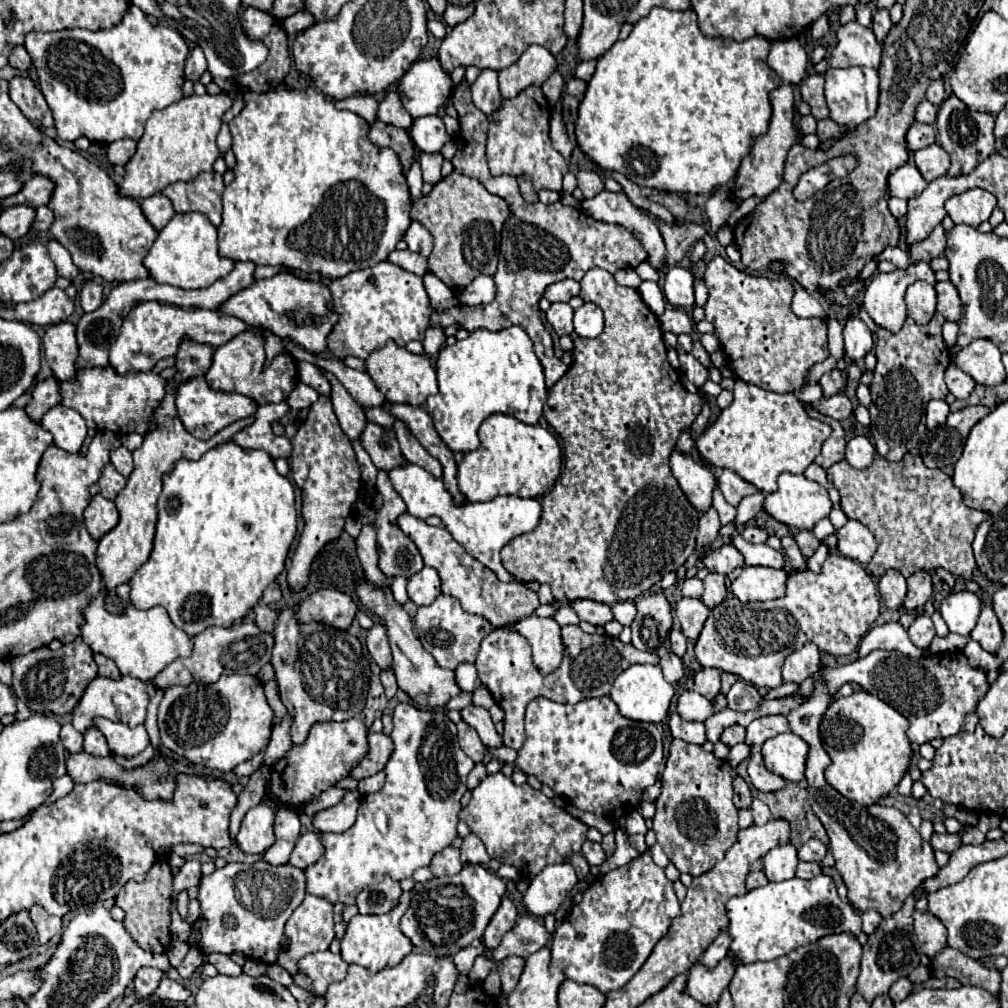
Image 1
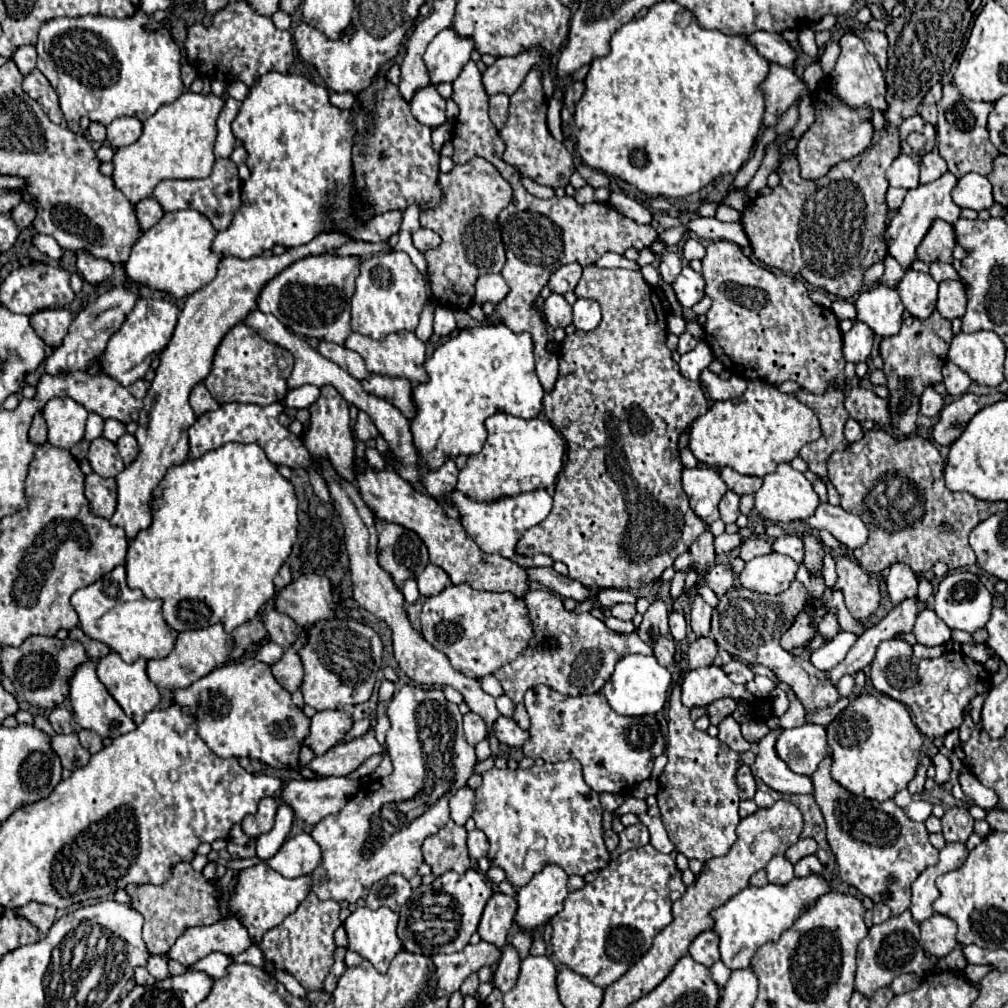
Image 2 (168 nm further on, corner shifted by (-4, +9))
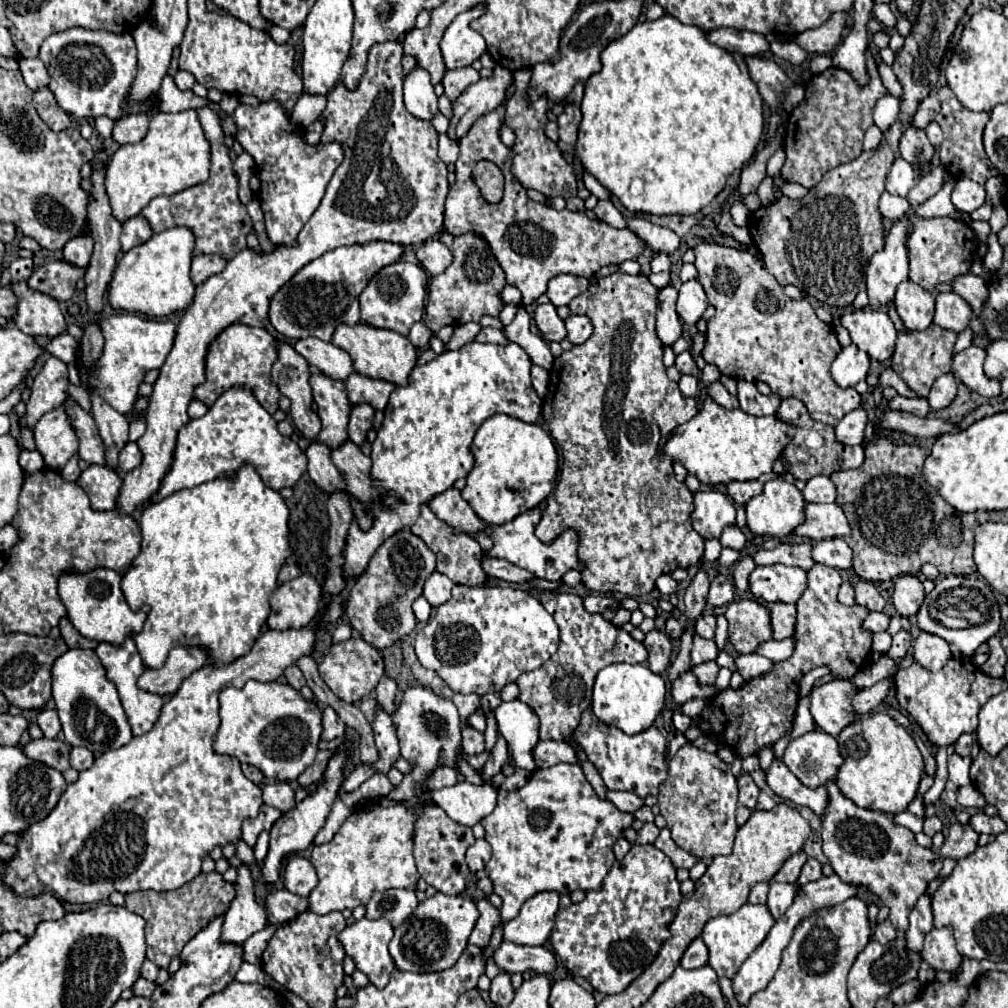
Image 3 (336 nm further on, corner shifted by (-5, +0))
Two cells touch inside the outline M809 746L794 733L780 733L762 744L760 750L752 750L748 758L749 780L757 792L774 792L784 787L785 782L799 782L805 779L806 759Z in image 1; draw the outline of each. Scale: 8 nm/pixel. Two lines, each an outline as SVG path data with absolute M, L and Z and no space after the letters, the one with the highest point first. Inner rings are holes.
M791 732L771 737L760 748L766 769L785 782L805 779L808 751L808 743Z
M752 750L747 766L747 774L750 776L749 780L757 792L774 792L784 787L785 780L771 773L764 766L763 756L760 750Z

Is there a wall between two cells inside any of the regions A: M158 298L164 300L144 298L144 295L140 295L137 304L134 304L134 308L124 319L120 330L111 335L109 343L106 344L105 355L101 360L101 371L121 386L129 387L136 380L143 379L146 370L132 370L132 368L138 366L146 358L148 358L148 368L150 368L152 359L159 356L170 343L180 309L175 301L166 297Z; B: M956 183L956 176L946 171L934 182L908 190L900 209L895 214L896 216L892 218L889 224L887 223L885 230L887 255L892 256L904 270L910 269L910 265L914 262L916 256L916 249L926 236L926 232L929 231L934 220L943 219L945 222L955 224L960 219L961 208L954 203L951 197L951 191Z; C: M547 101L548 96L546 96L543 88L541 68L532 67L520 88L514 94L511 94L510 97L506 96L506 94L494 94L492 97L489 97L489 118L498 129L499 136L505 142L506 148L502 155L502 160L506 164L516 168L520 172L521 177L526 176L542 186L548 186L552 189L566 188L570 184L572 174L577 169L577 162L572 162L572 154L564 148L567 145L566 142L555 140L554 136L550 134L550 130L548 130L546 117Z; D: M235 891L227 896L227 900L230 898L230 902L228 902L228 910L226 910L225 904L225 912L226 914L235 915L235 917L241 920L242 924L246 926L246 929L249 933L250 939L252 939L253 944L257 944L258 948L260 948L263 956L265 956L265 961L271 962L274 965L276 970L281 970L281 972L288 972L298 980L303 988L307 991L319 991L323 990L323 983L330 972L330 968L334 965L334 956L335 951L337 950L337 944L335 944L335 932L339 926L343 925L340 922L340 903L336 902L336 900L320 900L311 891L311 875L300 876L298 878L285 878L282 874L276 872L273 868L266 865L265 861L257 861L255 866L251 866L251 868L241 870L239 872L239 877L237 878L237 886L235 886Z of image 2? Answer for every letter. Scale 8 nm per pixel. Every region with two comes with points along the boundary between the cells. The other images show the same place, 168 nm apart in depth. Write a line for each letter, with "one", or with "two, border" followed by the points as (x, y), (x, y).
A: one
B: one
C: two, border (509, 97), (508, 114), (505, 123), (499, 131)
D: two, border (311, 891), (293, 911), (276, 926), (272, 927), (257, 944)

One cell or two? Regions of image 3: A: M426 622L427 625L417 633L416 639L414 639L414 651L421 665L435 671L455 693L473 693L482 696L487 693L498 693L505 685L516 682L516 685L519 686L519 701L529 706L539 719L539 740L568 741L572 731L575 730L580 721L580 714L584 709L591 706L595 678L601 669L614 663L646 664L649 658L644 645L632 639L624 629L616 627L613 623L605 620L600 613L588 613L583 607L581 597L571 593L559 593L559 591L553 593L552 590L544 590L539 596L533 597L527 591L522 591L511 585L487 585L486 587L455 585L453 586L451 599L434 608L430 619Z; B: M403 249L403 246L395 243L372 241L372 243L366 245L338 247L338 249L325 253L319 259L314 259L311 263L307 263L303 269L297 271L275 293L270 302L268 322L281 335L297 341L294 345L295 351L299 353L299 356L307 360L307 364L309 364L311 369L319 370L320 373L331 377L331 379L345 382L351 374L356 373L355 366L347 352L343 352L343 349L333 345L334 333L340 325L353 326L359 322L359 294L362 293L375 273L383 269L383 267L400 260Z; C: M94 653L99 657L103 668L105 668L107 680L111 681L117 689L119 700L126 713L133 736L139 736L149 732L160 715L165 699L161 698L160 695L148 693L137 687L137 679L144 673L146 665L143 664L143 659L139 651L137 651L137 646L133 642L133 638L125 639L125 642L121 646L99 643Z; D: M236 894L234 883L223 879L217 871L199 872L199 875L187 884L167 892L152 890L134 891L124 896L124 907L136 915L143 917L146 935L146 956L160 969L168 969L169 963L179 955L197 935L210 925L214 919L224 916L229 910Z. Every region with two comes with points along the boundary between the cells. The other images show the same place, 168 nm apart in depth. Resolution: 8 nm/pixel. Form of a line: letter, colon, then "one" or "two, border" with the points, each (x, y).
A: two, border (539, 596), (538, 601), (557, 626), (557, 648), (539, 666), (523, 672), (516, 682)
B: two, border (297, 341), (307, 336), (316, 336), (331, 342)
C: one
D: one

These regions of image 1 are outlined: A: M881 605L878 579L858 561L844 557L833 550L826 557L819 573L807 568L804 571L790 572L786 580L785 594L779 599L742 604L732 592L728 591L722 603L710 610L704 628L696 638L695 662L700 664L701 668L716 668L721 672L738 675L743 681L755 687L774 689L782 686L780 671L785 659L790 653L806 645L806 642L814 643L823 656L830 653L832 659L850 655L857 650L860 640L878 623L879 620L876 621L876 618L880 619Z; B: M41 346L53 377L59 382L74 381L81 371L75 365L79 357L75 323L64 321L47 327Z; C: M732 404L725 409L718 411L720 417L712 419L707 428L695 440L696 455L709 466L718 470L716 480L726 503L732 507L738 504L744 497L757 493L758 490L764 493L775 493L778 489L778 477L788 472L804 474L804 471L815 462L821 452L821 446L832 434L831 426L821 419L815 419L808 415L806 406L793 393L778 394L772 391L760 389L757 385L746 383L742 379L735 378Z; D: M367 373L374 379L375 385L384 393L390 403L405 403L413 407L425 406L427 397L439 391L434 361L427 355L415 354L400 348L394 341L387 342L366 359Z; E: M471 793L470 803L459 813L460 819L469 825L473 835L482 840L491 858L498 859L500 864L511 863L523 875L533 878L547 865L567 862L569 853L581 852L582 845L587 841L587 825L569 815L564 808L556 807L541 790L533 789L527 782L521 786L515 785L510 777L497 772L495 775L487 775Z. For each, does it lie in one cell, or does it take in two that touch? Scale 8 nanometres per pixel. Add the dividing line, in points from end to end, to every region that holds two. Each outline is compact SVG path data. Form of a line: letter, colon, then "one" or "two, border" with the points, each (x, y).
A: one
B: one
C: two, border (717, 469), (730, 468), (759, 489)
D: one
E: one

